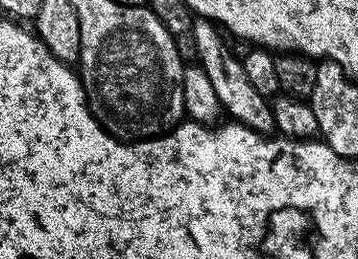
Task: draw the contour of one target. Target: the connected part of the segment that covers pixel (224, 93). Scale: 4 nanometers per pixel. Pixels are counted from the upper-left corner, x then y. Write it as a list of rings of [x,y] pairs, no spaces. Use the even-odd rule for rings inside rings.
[[[197,18],[190,30],[196,50],[195,62],[205,71],[207,80],[214,87],[215,96],[218,97],[221,108],[227,114],[229,111],[232,114],[229,116],[244,127],[249,127],[261,133],[275,132],[276,122],[274,121],[271,102],[265,95],[258,93],[258,89],[254,89],[254,85],[250,85],[250,80],[246,78],[243,58],[239,54],[235,55],[228,48],[227,41],[229,42],[229,40],[222,34],[221,28],[211,19]]]

